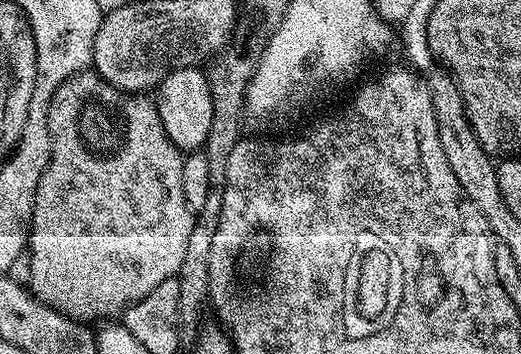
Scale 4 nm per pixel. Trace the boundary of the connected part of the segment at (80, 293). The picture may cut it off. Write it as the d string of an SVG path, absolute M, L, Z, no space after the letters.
M85 69L77 75L71 75L54 93L48 106L48 136L52 139L52 156L38 181L38 189L32 206L30 234L26 239L26 247L32 256L28 259L27 286L40 303L60 311L68 318L77 321L100 319L108 321L113 317L123 316L125 309L137 303L146 293L154 293L158 285L167 279L175 279L180 274L182 257L186 257L186 245L190 241L190 233L194 226L194 212L186 205L186 197L182 197L182 165L184 155L166 137L166 129L158 117L155 102L144 93L121 93L111 87L95 70Z

